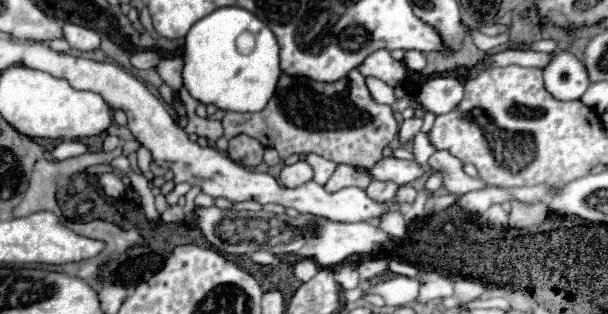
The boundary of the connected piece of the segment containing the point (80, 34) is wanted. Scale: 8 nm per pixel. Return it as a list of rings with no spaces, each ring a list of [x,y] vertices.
[[[63,24],[63,40],[69,42],[69,46],[73,50],[79,50],[79,52],[95,52],[95,50],[99,50],[101,34],[97,34],[95,30],[87,30],[83,26]]]

